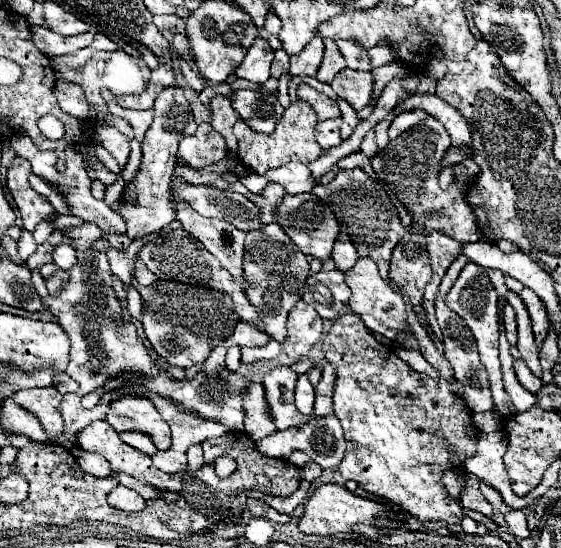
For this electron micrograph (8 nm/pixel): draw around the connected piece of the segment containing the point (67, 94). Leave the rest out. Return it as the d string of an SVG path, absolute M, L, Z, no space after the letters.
M56 80L55 94L61 110L74 118L86 118L88 116L88 104L84 90L74 84L64 80Z

